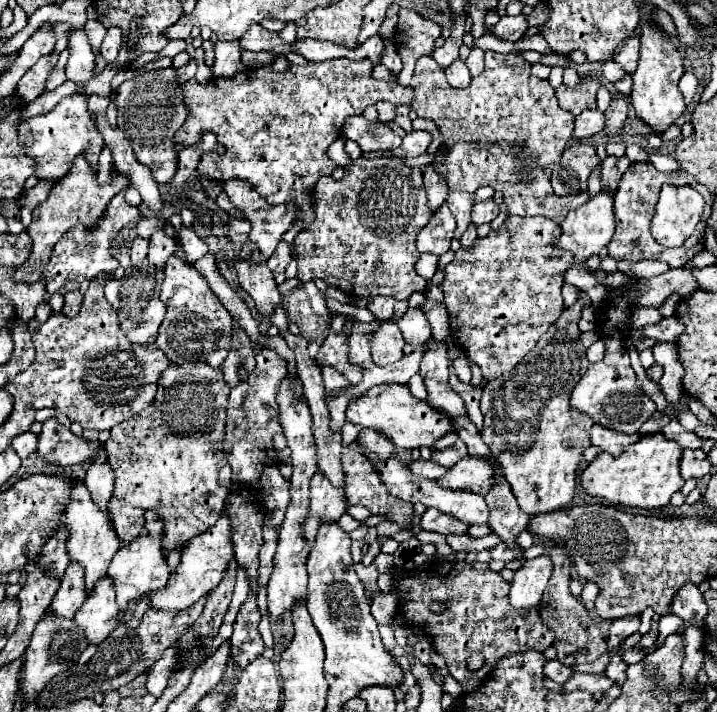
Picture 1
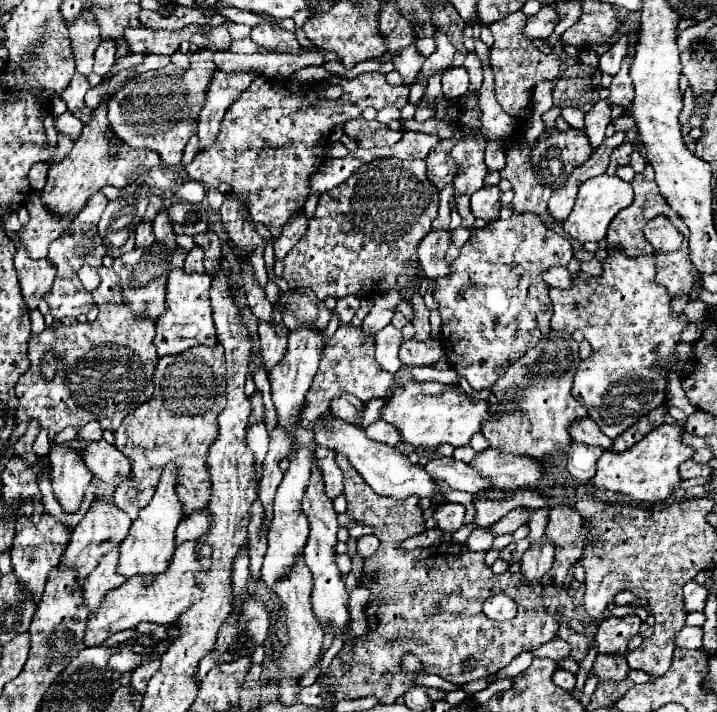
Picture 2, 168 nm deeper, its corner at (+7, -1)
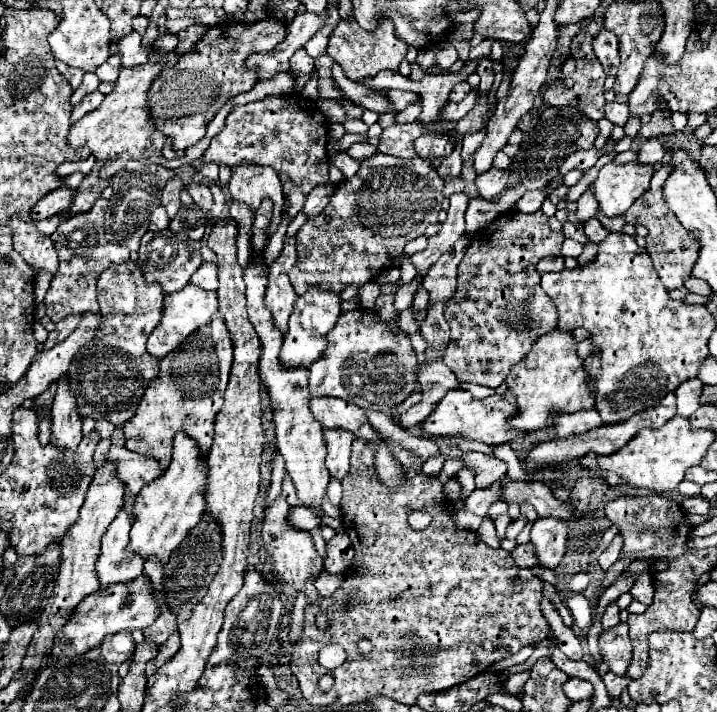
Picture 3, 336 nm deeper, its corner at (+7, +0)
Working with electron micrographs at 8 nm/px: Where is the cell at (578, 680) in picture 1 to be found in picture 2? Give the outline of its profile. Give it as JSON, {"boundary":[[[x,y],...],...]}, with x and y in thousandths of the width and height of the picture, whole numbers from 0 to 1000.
{"boundary":[[[834,921],[823,941],[823,949],[834,949],[837,958],[842,955],[870,955],[876,944],[873,924],[868,921]]]}

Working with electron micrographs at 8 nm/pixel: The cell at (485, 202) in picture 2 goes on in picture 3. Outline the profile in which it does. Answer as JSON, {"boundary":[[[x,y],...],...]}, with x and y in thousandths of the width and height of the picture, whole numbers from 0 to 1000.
{"boundary":[[[681,237],[681,243],[672,243],[664,249],[664,263],[667,263],[667,271],[672,279],[678,282],[689,282],[695,279],[706,263],[709,263],[709,249],[711,243],[703,240],[703,237]]]}

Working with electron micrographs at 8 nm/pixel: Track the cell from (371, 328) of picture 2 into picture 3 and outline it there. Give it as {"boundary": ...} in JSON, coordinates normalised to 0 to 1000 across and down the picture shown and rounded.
{"boundary":[[[580,386],[580,392],[569,400],[561,400],[555,409],[552,409],[552,420],[550,420],[550,431],[552,437],[563,437],[563,434],[572,434],[575,428],[575,417],[580,414],[580,406],[583,406],[583,397],[589,395],[589,386]]]}

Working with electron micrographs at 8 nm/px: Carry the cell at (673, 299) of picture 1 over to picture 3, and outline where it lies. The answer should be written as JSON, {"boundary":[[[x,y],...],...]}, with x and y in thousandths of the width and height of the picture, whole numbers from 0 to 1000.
{"boundary":[[[926,229],[909,249],[909,260],[907,265],[898,271],[898,277],[893,277],[890,282],[884,282],[884,288],[876,294],[876,299],[865,302],[865,305],[837,305],[834,310],[842,316],[842,322],[848,324],[868,324],[868,319],[873,313],[895,313],[907,327],[901,333],[904,344],[901,353],[909,361],[909,369],[926,397],[929,406],[946,406],[954,400],[954,395],[962,389],[965,383],[965,372],[971,369],[971,355],[976,353],[976,344],[971,344],[971,338],[965,338],[965,330],[960,327],[960,322],[954,322],[948,316],[948,310],[943,310],[943,302],[932,294],[932,285],[926,285],[923,277],[923,263],[926,263],[926,249],[932,249],[932,243],[937,243],[937,232]]]}

